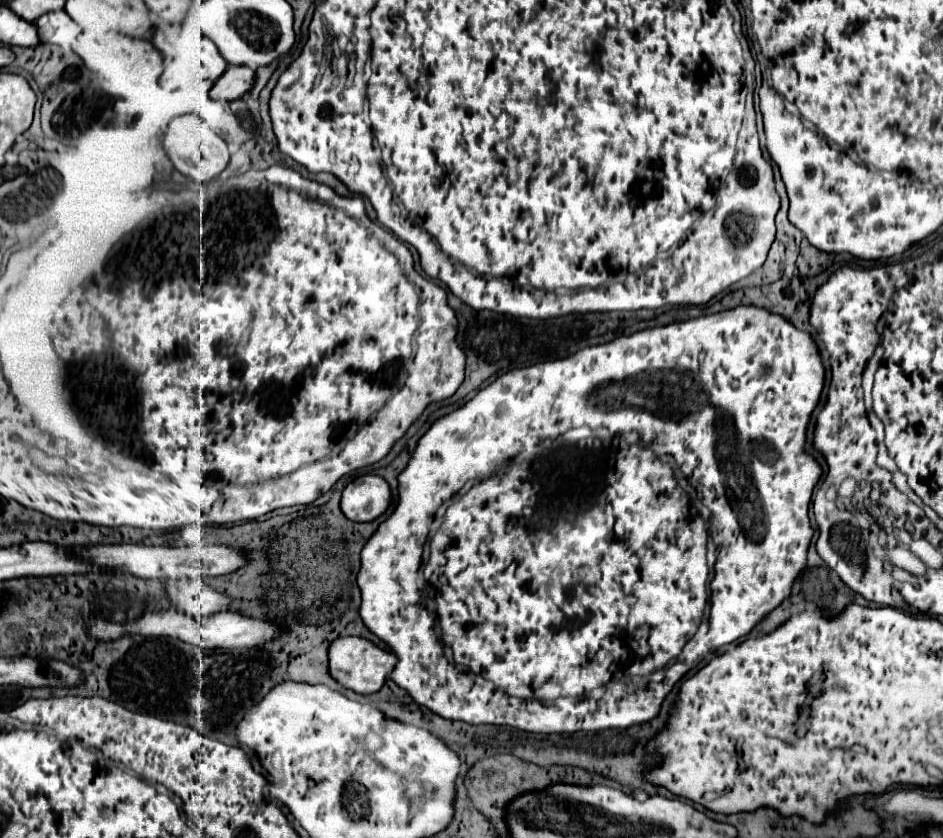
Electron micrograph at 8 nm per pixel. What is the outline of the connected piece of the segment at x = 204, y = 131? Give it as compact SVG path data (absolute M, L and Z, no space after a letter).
M180 115L174 117L162 131L162 145L172 161L172 165L182 173L192 177L194 181L210 181L216 177L230 161L228 147L224 139L220 139L198 115Z

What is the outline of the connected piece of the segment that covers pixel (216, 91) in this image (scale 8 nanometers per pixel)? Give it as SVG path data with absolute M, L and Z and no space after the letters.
M228 65L228 71L220 77L220 81L214 83L210 89L212 99L238 99L242 93L246 93L254 83L254 69L250 67L232 67Z

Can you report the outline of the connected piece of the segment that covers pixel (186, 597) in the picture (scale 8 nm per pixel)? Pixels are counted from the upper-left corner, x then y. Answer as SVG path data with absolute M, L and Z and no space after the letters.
M166 581L166 591L172 603L184 613L190 613L192 617L208 617L218 611L226 611L230 607L230 599L226 595L220 595L212 591L204 581Z

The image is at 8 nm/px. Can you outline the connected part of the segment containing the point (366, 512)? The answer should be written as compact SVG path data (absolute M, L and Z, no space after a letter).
M362 475L342 491L340 509L350 521L374 521L390 505L390 487L378 475Z

